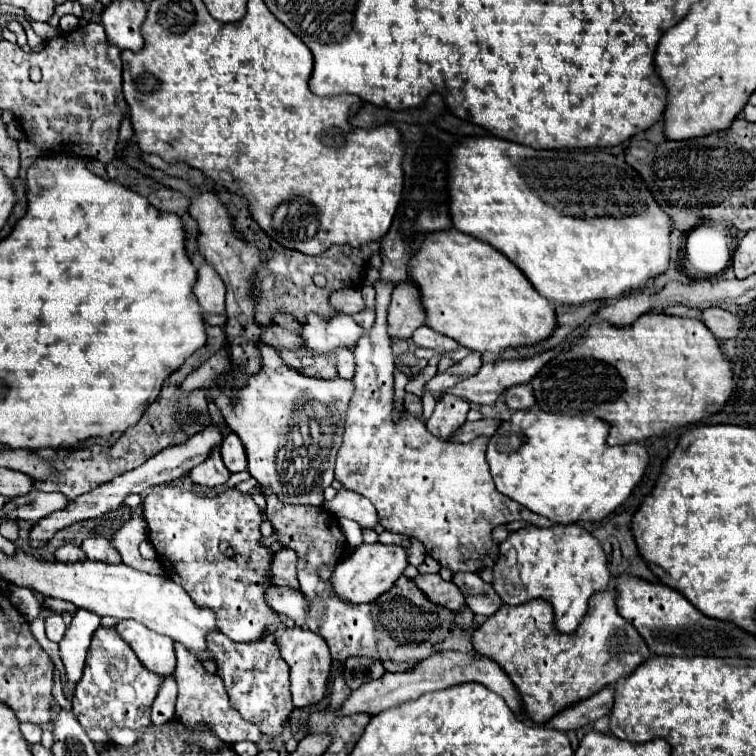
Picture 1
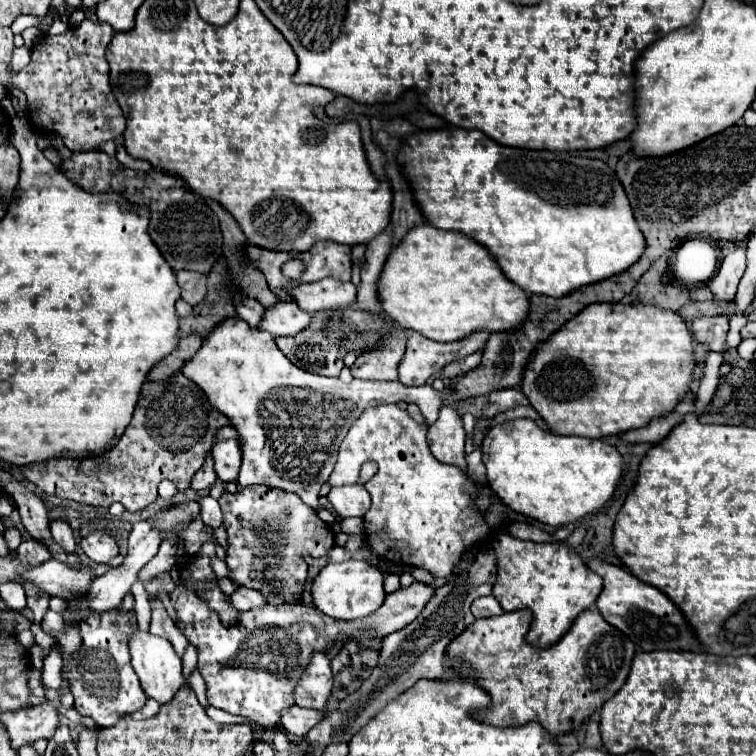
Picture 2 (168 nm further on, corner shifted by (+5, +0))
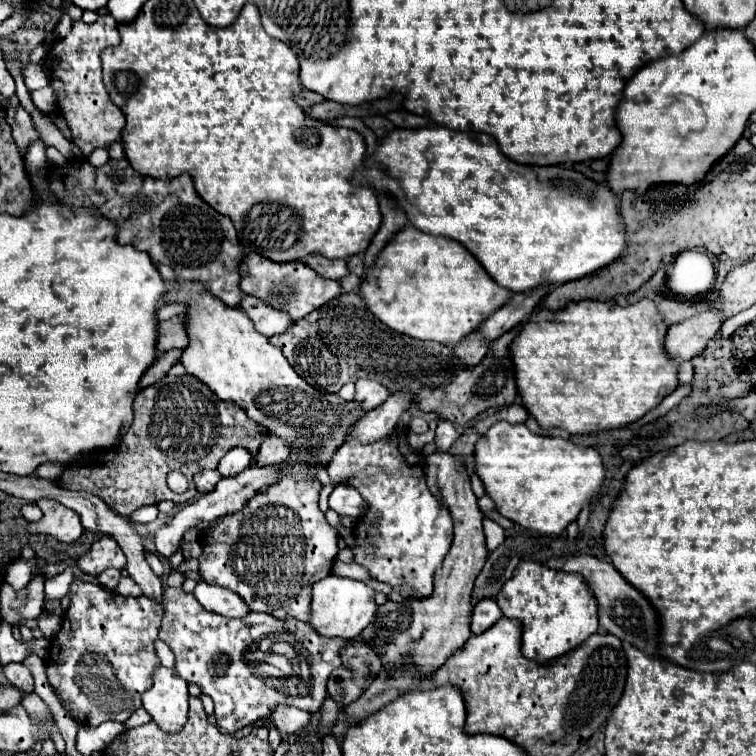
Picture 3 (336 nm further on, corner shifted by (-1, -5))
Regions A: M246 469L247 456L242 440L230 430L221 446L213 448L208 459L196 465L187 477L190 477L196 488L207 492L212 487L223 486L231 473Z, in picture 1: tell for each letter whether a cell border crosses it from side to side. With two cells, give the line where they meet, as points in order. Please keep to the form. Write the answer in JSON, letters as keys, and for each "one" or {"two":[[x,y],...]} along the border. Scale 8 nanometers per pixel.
{"A":{"two":[[218,447],[222,462],[230,473]]}}

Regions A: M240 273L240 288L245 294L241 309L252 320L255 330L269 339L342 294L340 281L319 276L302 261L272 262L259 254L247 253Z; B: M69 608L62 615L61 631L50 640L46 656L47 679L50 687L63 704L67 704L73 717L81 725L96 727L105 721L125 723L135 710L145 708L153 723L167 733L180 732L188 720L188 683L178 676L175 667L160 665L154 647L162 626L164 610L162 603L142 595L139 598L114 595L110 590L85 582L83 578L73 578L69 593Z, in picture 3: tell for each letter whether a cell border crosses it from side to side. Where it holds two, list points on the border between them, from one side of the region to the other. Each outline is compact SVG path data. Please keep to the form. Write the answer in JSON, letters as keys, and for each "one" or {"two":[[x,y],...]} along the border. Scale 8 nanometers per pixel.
{"A":{"two":[[245,295],[252,295],[278,309],[284,309],[294,322]]},"B":{"two":[[160,665],[152,672],[150,676],[151,683],[141,695],[142,707]]}}

